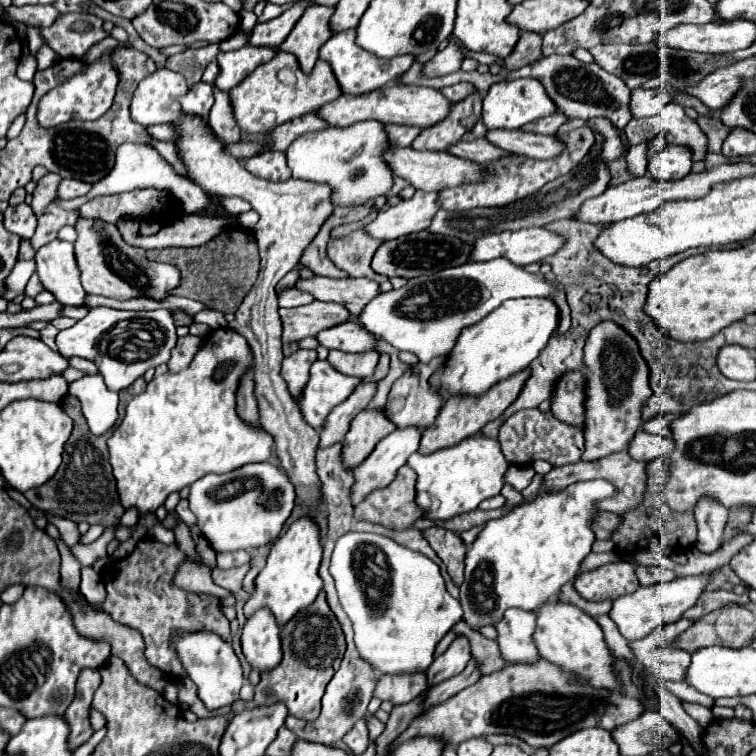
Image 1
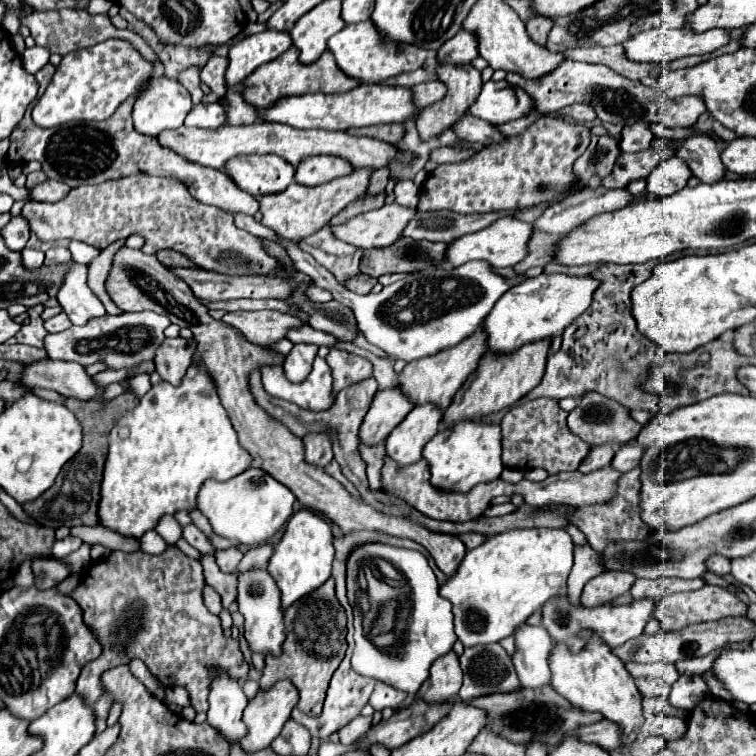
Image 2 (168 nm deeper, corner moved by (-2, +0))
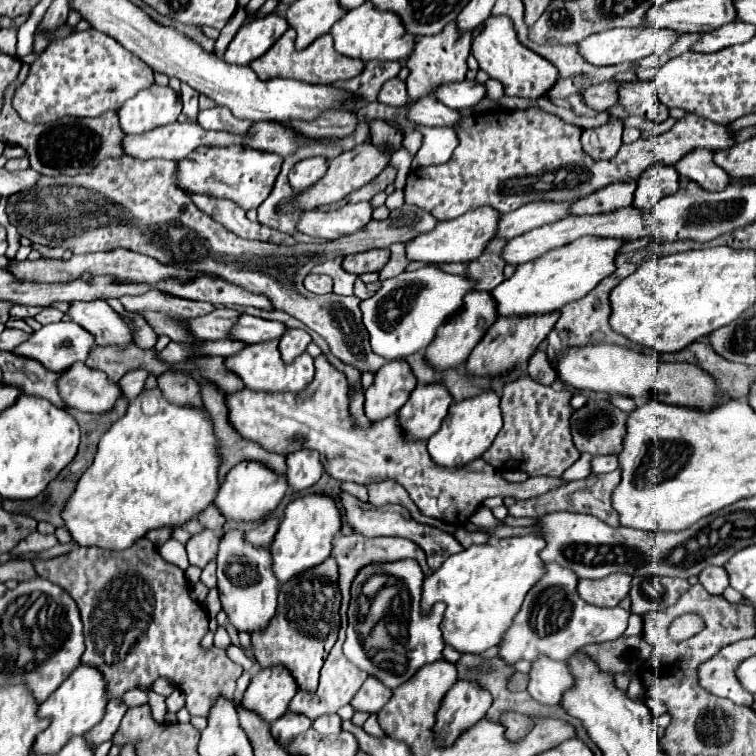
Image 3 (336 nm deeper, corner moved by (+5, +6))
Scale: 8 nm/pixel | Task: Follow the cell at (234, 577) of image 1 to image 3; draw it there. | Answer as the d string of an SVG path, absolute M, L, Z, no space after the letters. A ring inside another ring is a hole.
M268 517L266 521L258 523L246 537L252 545L262 545L262 547L268 547L272 541L274 541L274 535L278 531L278 523L280 519L278 517Z

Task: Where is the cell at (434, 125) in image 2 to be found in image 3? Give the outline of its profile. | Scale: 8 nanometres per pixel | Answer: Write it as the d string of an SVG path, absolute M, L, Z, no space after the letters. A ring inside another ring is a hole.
M456 21L448 23L436 35L428 35L428 37L418 35L416 45L414 45L414 53L406 61L406 67L410 69L410 75L406 77L408 99L416 101L418 97L426 97L434 87L438 87L438 83L442 85L442 83L462 81L468 73L466 59L470 55L470 43L472 43L472 35L458 31Z

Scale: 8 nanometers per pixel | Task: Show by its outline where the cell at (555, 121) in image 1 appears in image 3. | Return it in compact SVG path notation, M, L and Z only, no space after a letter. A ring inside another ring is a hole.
M610 81L610 83L600 83L596 87L590 87L582 95L584 95L586 103L592 109L606 111L606 109L618 105L618 91L620 91L620 85L614 83L614 81Z

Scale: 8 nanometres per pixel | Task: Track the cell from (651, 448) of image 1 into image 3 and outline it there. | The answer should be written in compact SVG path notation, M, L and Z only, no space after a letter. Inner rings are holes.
M598 455L594 457L594 461L590 461L592 465L592 473L602 475L602 473L610 473L614 469L618 469L618 457L616 455Z

